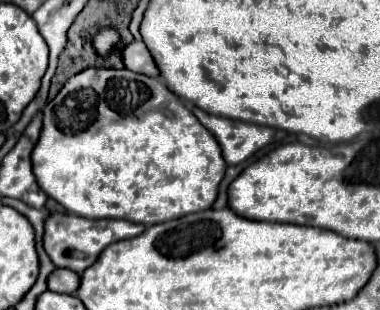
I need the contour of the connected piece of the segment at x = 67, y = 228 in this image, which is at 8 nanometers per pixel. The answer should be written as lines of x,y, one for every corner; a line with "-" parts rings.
53,213
49,215
49,219
45,221
45,237
43,237
43,247
49,253
49,257
53,259
53,263
57,267
65,267
65,269
73,269
77,273
83,273
87,267
91,267
97,257
101,255
101,251
121,239
131,239
137,237
145,231
145,225
139,223
131,223
125,219
85,219
79,215
59,215

